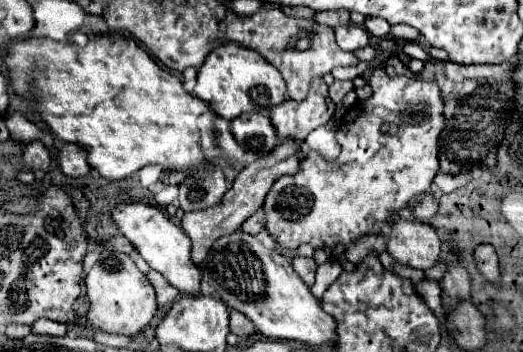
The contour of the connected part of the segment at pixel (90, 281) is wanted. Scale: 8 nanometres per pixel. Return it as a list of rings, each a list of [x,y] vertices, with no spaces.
[[[107,253],[101,261],[97,261],[85,277],[85,287],[89,297],[87,321],[97,331],[137,335],[157,311],[153,285],[125,253]]]

